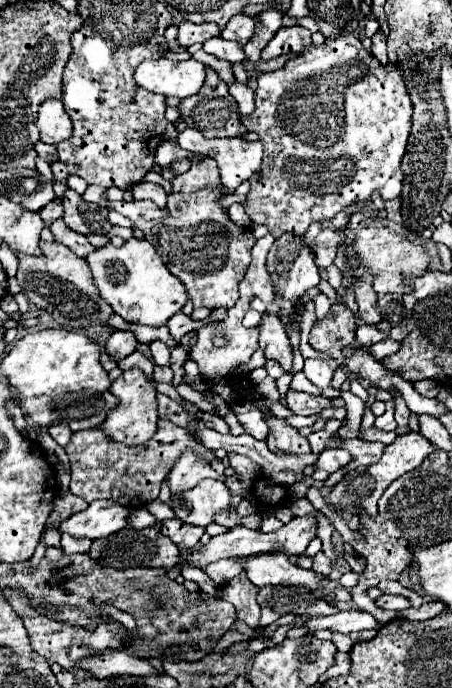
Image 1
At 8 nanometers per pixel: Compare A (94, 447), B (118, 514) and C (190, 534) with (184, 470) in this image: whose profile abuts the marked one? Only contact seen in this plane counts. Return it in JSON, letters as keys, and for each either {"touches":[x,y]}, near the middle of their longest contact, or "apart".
{"A":{"touches":[180,457]},"B":"apart","C":"apart"}

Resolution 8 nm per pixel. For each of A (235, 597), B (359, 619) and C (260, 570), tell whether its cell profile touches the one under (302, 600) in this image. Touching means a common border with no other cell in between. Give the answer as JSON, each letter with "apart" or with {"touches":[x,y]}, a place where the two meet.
{"A":{"touches":[260,606]},"B":{"touches":[323,615]},"C":{"touches":[288,586]}}

